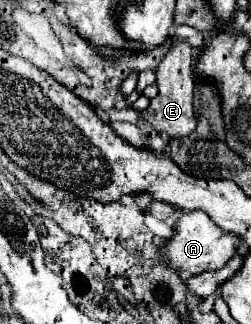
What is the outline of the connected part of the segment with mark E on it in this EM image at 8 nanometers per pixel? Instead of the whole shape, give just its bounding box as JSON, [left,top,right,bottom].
[141,39,195,139]

